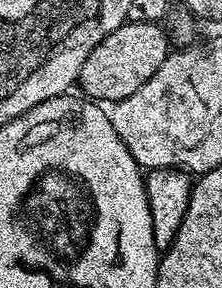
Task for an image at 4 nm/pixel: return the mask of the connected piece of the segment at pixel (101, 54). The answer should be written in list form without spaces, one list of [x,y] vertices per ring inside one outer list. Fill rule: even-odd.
[[[124,21],[117,31],[105,35],[93,51],[89,51],[89,59],[79,72],[78,88],[84,98],[96,103],[114,103],[121,99],[129,99],[133,91],[140,89],[144,83],[149,83],[153,75],[165,63],[169,52],[169,34],[162,24],[137,23]]]

